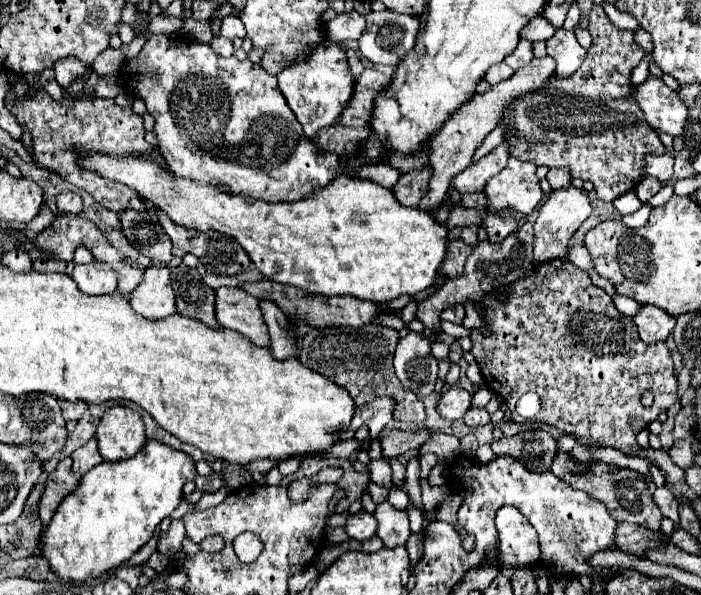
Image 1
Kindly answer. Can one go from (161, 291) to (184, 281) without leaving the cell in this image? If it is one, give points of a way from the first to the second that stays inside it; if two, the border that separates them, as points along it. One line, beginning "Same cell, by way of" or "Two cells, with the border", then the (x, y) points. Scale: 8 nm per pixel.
Two cells, with the border (170, 270), (170, 285), (172, 291), (175, 291), (176, 296), (176, 313)

